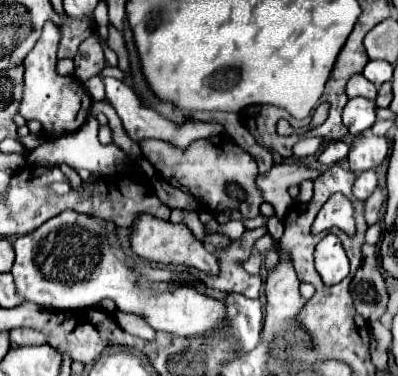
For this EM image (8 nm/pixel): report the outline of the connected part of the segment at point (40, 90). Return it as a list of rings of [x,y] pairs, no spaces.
[[[45,23],[43,35],[35,43],[35,47],[25,57],[25,95],[19,105],[19,113],[25,119],[37,119],[43,123],[43,133],[47,137],[61,137],[65,133],[77,131],[89,117],[91,97],[75,77],[61,77],[55,71],[57,65],[57,45],[59,45],[59,29],[53,23]]]

